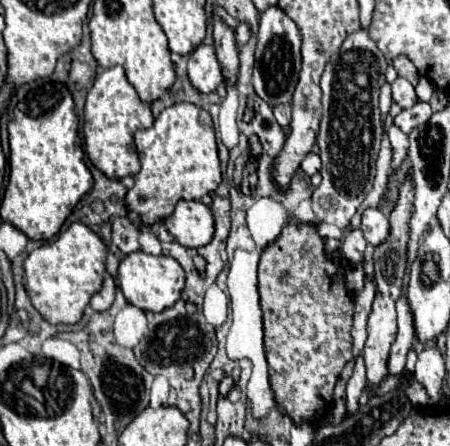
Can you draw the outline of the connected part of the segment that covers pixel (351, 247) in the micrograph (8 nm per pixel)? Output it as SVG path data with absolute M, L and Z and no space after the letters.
M349 231L343 239L343 253L349 263L361 263L365 253L365 237L359 231Z

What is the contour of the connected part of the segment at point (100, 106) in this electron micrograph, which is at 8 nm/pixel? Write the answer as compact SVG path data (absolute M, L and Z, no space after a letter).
M121 65L103 69L97 77L93 87L87 93L85 103L85 123L83 123L83 137L87 147L89 161L109 179L123 179L127 175L139 173L139 159L133 143L133 135L139 129L147 129L153 125L153 115L147 103L143 103L135 91L135 87L127 81L125 71Z

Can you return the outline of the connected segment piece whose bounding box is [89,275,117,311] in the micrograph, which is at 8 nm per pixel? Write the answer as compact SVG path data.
M105 275L101 291L91 297L91 303L89 303L89 305L91 305L95 311L107 311L107 309L111 307L113 299L115 299L115 289L117 289L115 279L113 279L111 275Z

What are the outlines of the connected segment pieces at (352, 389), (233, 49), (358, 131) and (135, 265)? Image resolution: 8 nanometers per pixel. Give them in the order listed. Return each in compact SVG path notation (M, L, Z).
M357 357L353 377L351 377L349 383L347 383L347 415L357 413L357 409L359 409L359 397L361 397L361 393L363 393L365 387L367 387L365 365L363 365L363 359Z
M215 19L213 25L215 25L213 47L215 47L215 55L217 55L217 61L223 71L223 79L235 83L235 77L239 73L239 59L237 59L237 45L235 45L233 33L219 19Z
M359 27L343 41L339 55L329 59L323 77L323 119L317 133L319 155L323 161L323 183L313 189L311 203L317 223L337 225L341 231L349 227L351 217L369 195L375 179L375 161L381 145L381 119L379 119L379 87L385 83L387 61L367 29Z
M135 251L129 253L121 263L119 263L119 273L117 273L117 285L121 287L125 299L143 309L143 311L151 311L151 313L161 313L165 309L169 309L171 305L175 305L175 301L181 295L181 289L185 285L185 271L183 267L167 255L147 255L143 251Z

